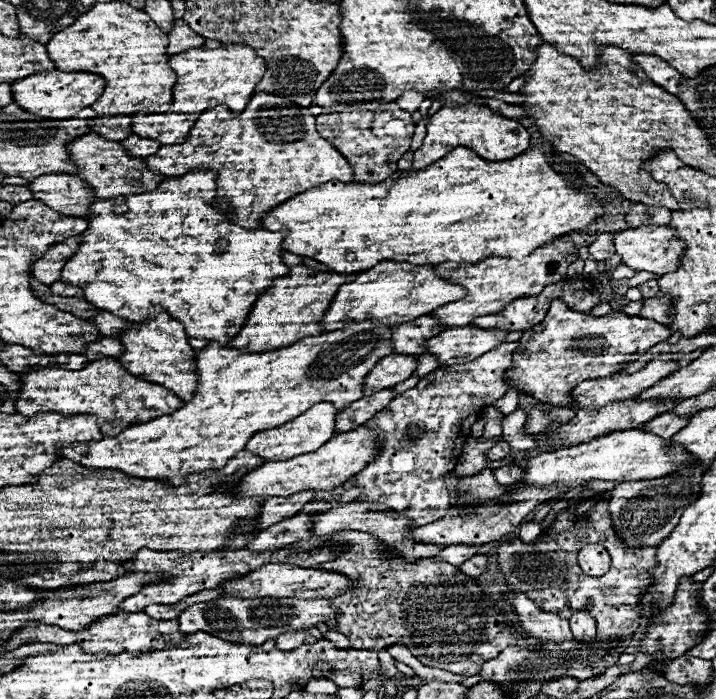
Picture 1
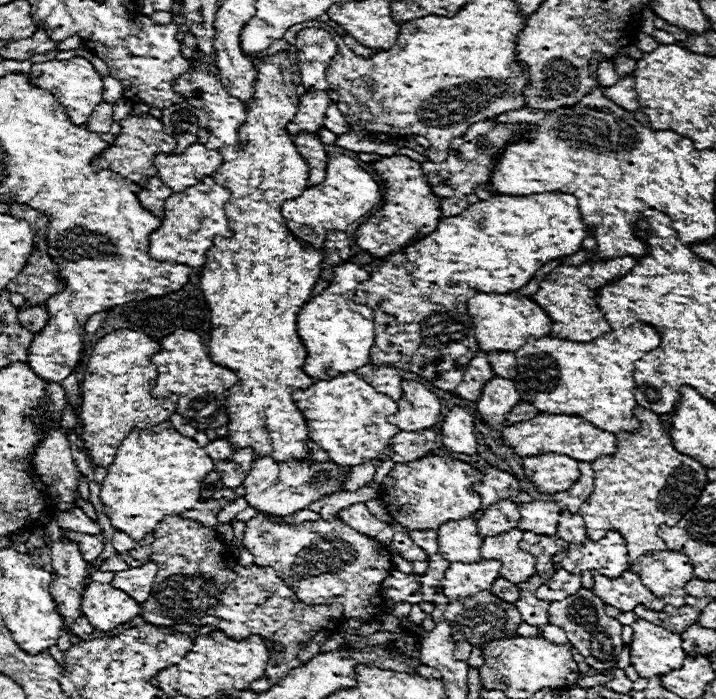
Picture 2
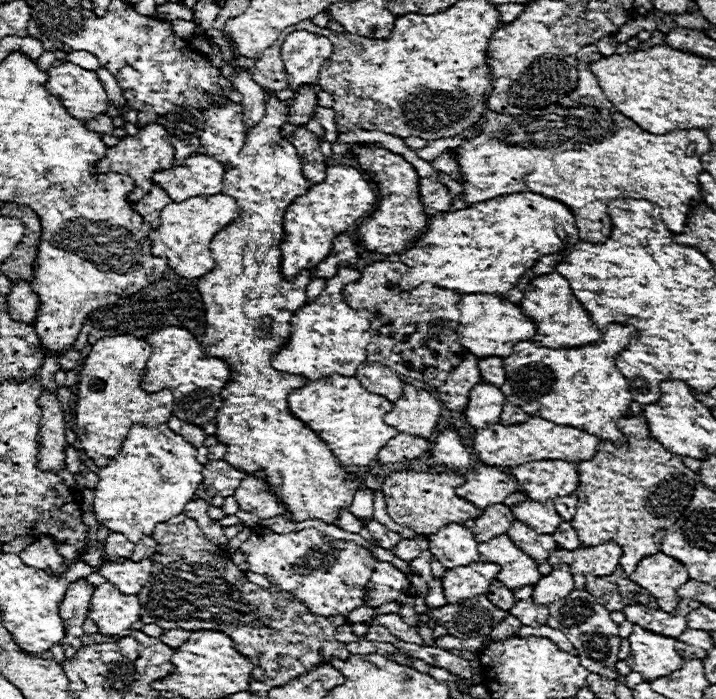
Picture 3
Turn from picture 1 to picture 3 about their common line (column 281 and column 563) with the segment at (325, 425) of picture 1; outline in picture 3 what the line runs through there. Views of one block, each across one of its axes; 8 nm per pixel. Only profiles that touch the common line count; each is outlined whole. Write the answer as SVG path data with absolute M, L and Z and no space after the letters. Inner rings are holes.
M532 416L524 424L514 426L502 426L492 424L490 428L480 428L472 436L472 454L484 464L484 466L502 466L512 468L520 462L532 462L536 460L558 459L566 462L580 462L588 460L596 454L596 446L600 444L600 438L576 430L572 426L558 426L554 422L548 422L544 418Z

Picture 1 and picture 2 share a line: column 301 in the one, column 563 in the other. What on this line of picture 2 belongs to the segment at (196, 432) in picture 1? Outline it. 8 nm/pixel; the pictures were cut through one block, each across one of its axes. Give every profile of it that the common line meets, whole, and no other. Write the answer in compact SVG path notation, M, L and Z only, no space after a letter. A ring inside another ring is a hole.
M642 322L612 330L592 342L570 342L560 338L538 338L516 350L516 390L524 402L530 402L546 414L578 414L592 426L608 432L636 430L632 416L634 400L634 360L658 348L660 334Z

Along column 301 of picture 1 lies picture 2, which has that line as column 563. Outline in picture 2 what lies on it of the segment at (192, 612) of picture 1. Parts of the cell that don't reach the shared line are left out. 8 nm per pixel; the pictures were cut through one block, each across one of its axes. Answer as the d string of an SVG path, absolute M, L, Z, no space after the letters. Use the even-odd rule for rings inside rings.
M580 588L576 594L572 594L572 598L564 598L564 602L552 602L548 608L548 620L566 632L570 644L586 658L586 664L596 670L610 670L616 666L618 654L624 648L620 636L622 624L604 612L604 602L592 590Z

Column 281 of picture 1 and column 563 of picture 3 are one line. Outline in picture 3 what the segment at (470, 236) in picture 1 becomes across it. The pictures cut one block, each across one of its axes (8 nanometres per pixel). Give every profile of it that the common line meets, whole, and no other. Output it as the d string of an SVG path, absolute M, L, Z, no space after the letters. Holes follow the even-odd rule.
M506 194L464 210L436 214L430 218L428 230L420 234L414 246L410 246L412 250L399 255L398 261L408 266L408 272L399 280L398 292L410 292L410 288L414 290L418 284L420 288L426 288L428 284L458 294L502 296L512 290L520 276L542 256L554 254L562 248L556 228L562 228L570 242L580 240L568 206L540 194Z

